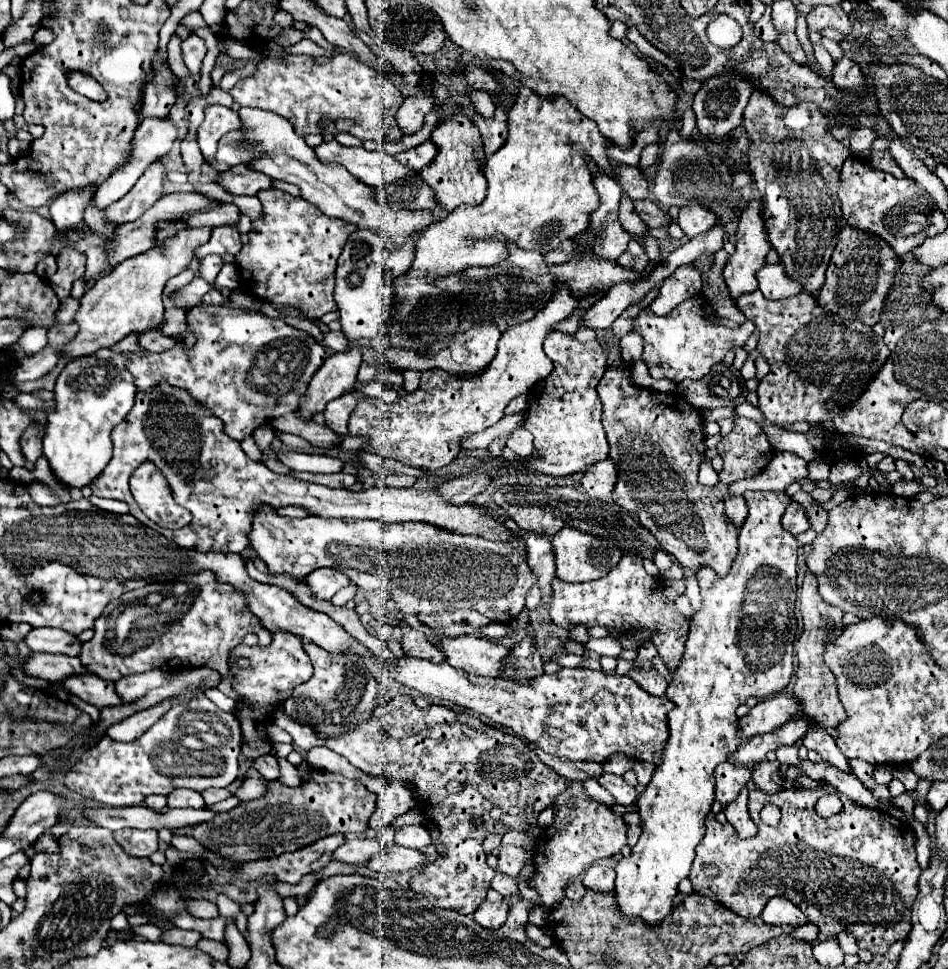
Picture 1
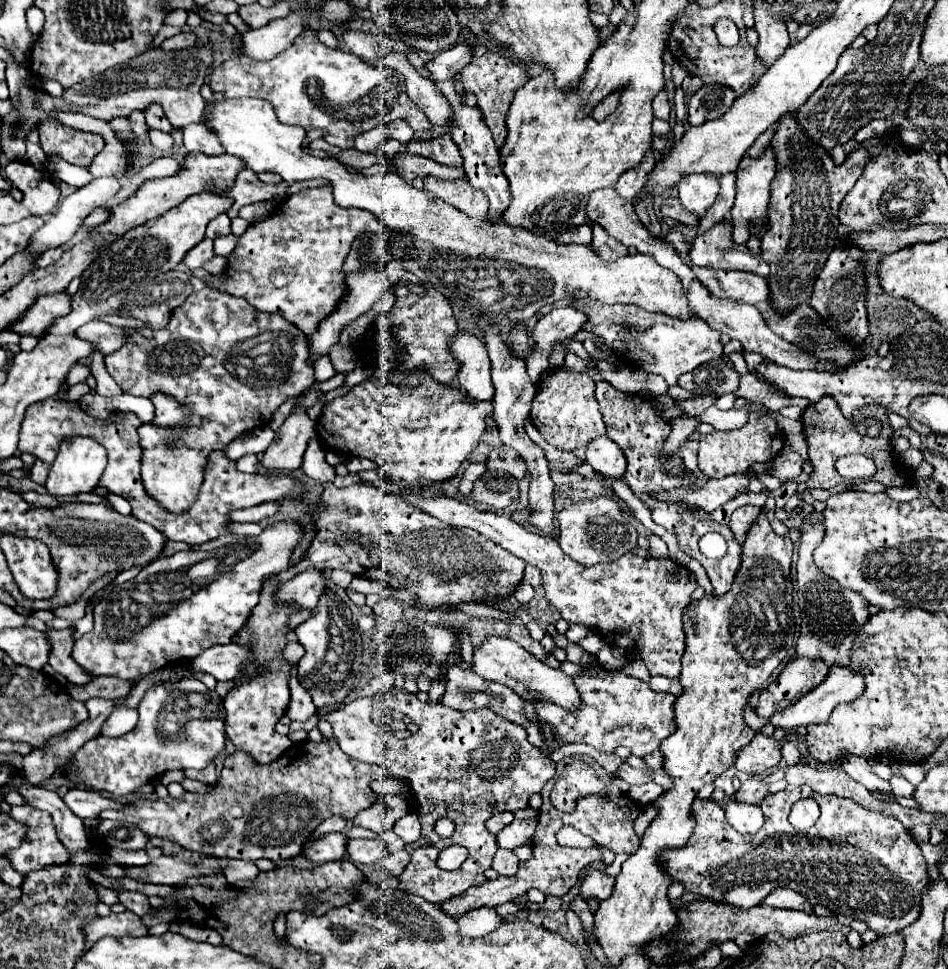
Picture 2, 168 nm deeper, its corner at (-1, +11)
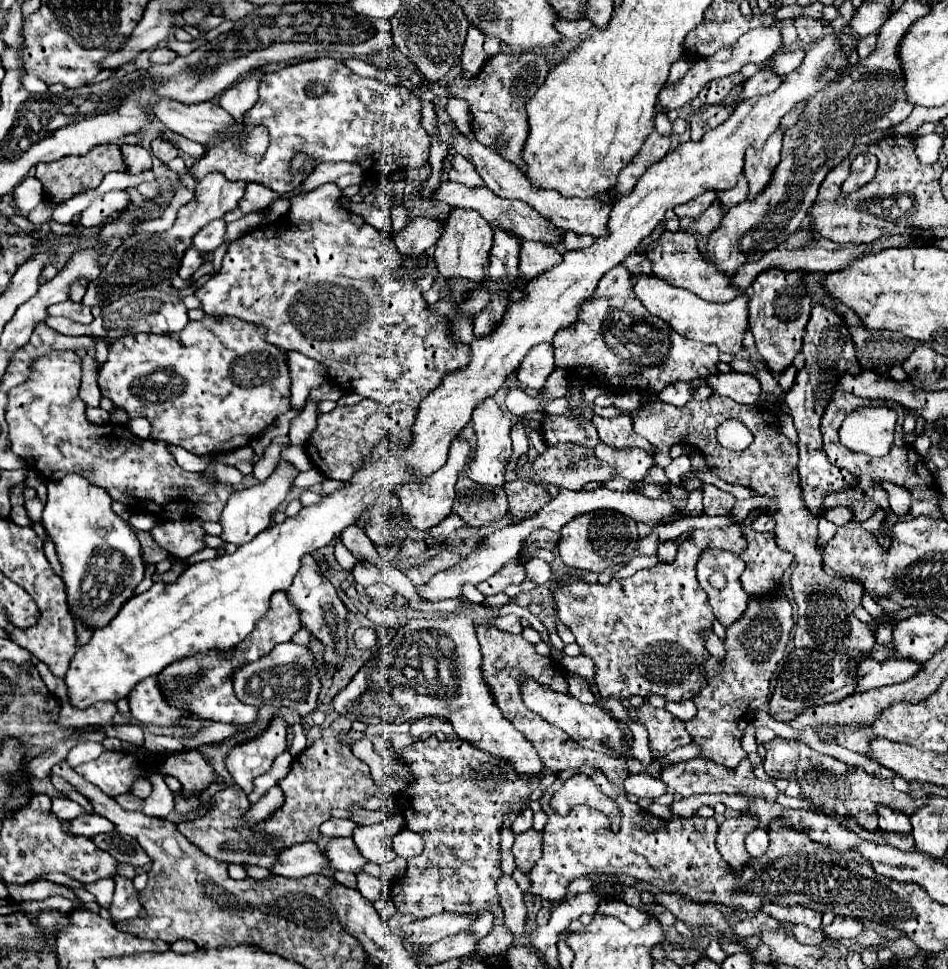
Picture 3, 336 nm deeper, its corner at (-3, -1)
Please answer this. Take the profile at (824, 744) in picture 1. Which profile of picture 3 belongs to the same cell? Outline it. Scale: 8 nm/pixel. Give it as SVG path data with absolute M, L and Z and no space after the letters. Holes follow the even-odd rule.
M878 807L880 813L880 829L888 833L908 833L910 831L910 821L906 815L892 811L888 807Z

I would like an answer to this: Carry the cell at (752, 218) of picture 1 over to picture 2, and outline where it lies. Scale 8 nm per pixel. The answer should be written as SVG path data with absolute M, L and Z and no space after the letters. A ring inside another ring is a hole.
M770 147L766 149L766 153L760 159L744 157L744 161L740 161L740 165L736 169L736 201L730 211L732 223L734 223L732 239L736 245L746 245L748 239L754 235L752 229L764 225L764 215L768 209L768 197L770 197L770 181L772 181L774 173L776 173L776 159L774 159L774 153Z

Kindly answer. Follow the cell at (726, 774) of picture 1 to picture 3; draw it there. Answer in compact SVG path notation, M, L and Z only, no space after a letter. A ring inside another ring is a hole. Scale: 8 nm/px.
M772 739L764 743L766 757L764 757L764 771L768 777L782 777L782 779L798 779L802 777L802 791L800 795L810 799L812 805L828 817L834 817L834 821L842 821L852 817L860 827L868 831L878 831L878 805L886 805L894 811L900 811L910 817L910 813L916 813L926 805L926 797L912 799L906 793L900 793L894 789L890 779L878 779L870 773L866 773L862 767L846 765L834 757L822 755L802 741L790 741L790 739Z

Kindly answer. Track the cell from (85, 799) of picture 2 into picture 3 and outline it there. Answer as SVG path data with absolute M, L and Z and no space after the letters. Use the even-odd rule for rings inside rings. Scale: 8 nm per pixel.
M56 797L56 799L52 799L52 807L50 809L52 809L52 813L58 819L66 819L66 821L84 815L84 809L78 803L74 803L72 799L68 799L68 797Z

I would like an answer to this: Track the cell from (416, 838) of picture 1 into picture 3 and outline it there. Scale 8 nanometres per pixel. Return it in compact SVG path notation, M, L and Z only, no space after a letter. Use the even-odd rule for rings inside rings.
M402 829L394 835L394 853L404 859L416 857L422 853L422 837L410 829Z

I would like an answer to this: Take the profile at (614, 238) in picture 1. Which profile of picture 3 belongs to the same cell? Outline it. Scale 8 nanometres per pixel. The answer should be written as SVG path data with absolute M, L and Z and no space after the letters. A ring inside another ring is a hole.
M622 265L602 277L594 297L582 305L578 321L554 337L554 367L576 373L592 385L606 381L612 389L634 387L644 393L660 393L670 381L692 381L716 373L718 347L686 339L660 317L646 313L630 293L630 283L630 273Z

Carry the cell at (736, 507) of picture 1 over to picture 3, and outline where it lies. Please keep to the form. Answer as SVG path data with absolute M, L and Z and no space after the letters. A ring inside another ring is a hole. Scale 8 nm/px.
M748 525L742 527L742 531L748 537L748 549L740 555L746 563L746 569L740 575L742 589L748 593L748 597L772 597L784 571L794 561L794 555L778 549L772 531L756 533Z

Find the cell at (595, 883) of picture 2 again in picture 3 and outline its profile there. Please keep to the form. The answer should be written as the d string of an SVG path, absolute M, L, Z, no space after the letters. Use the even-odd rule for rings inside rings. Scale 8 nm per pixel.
M602 899L598 905L598 913L602 915L612 915L616 919L620 919L622 923L626 923L630 929L640 929L640 925L644 925L648 921L648 915L642 911L638 911L636 907L630 907L622 901L614 901L614 899Z

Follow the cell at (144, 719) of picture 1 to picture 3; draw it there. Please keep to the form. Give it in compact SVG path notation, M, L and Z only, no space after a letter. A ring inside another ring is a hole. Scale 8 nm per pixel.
M90 741L88 743L78 743L76 747L70 749L70 753L66 757L66 763L70 767L78 767L82 763L88 763L88 761L96 759L102 751L104 751L102 743L90 743Z

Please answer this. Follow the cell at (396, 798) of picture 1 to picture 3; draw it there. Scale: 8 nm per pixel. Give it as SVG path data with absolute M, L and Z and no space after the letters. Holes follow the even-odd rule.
M396 815L386 819L384 823L378 825L368 825L368 827L358 827L352 835L358 851L362 857L370 863L378 865L388 865L392 859L396 859L394 849L392 849L392 837L404 827L404 817Z

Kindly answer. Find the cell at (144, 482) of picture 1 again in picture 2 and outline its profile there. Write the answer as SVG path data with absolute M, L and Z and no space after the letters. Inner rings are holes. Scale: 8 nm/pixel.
M204 287L202 291L192 293L178 309L174 309L174 313L172 313L172 317L170 317L170 323L168 323L164 329L136 329L136 331L132 331L128 343L126 343L122 349L114 351L112 355L106 355L104 361L106 361L106 371L108 371L108 373L112 375L112 379L122 387L124 393L128 393L128 395L136 395L136 393L138 393L138 395L142 395L142 397L150 397L152 393L162 391L162 393L168 393L168 395L176 397L180 403L188 405L190 411L192 411L192 417L184 419L184 421L178 423L178 425L175 425L172 429L158 429L158 427L154 427L154 425L142 425L142 427L138 429L140 447L142 447L142 485L144 485L146 493L148 493L152 499L156 499L162 509L166 509L168 513L178 513L178 515L180 515L180 513L186 513L197 500L203 482L208 453L214 450L224 449L224 447L236 439L236 437L240 437L242 433L246 433L246 431L250 431L250 429L266 427L266 425L270 423L274 411L276 411L284 401L288 401L288 399L300 395L302 391L306 391L308 387L312 387L314 381L316 381L316 379L314 379L314 367L310 365L310 345L308 345L308 337L306 337L296 325L292 325L290 321L284 321L284 317L280 317L280 315L276 315L276 313L260 313L260 311L252 309L252 305L240 303L238 297L232 297L230 293L220 293L218 289L208 289L208 287ZM264 331L272 331L272 333L274 333L274 347L272 347L272 351L270 351L268 355L248 357L248 355L240 349L240 343L246 341L246 339L250 339L250 337L256 337L256 335L260 335L260 333L264 333Z

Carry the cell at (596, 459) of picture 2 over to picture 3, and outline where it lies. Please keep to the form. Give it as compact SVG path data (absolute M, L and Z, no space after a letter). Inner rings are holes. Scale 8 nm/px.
M598 443L594 455L618 469L618 475L630 481L640 481L648 469L654 465L654 457L644 449L614 449L610 445Z

